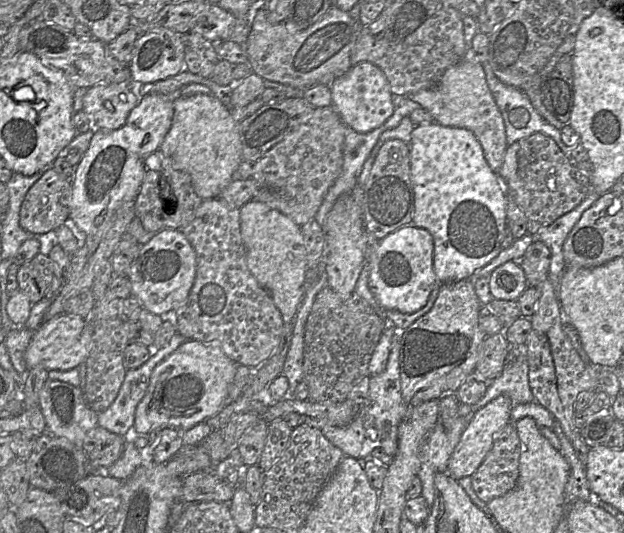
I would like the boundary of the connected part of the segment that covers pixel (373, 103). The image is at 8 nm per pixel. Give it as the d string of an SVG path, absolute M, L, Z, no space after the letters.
M364 61L353 65L330 84L332 106L342 122L358 133L368 133L383 125L393 114L390 85L376 65Z

